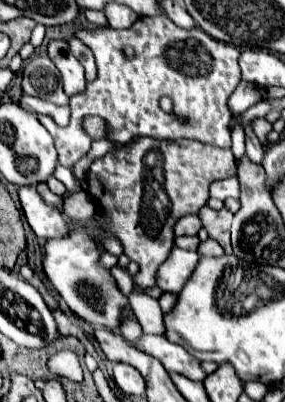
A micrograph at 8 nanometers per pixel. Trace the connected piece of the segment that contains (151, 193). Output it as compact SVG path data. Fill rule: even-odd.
M133 137L127 143L113 141L115 149L95 159L87 173L89 195L97 203L97 225L123 241L123 253L137 261L141 271L133 277L139 287L155 285L155 271L173 249L173 227L189 213L197 213L207 203L211 181L235 177L235 157L231 149L207 147L203 143L179 139L159 141Z

